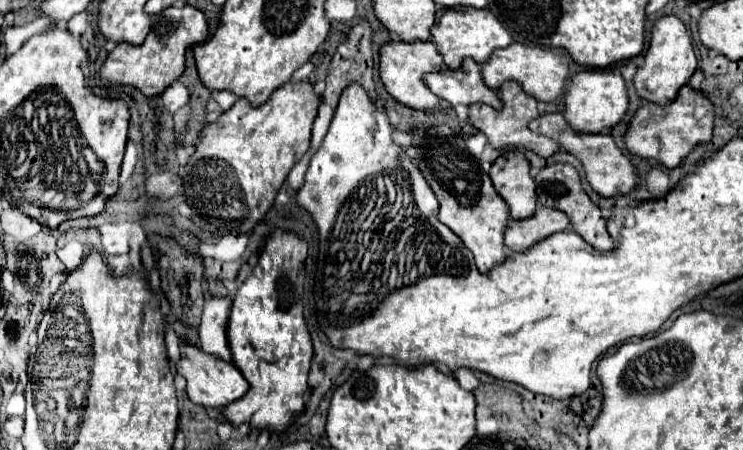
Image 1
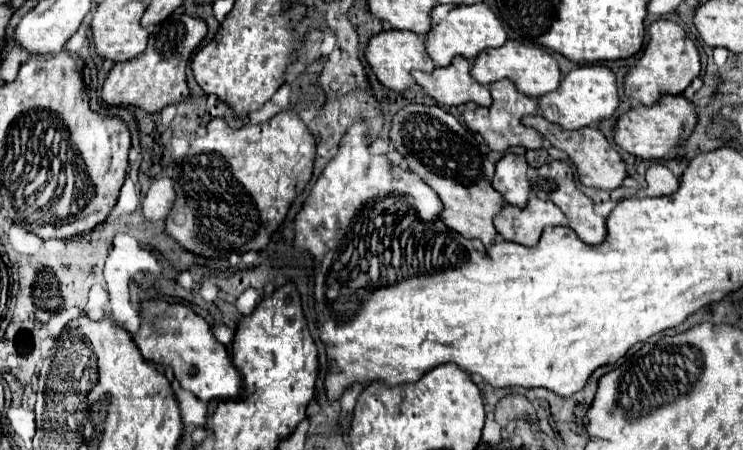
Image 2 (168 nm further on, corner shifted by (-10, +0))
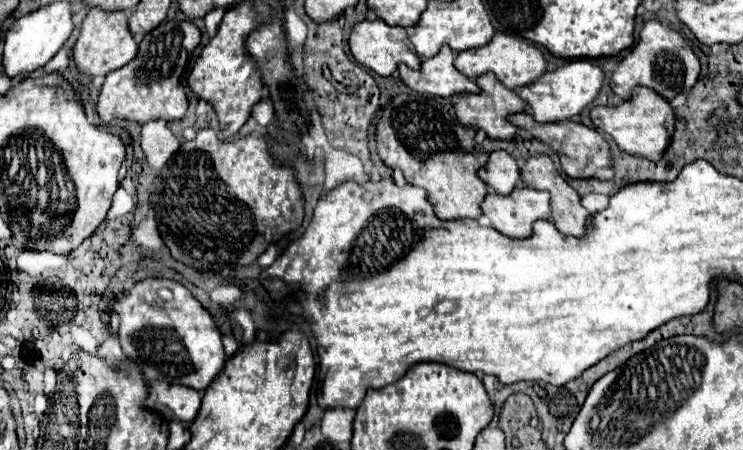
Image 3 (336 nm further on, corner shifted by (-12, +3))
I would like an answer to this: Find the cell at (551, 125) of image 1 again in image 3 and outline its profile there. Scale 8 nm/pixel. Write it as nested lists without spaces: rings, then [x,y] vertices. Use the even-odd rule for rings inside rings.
[[[526,112],[512,114],[512,116],[508,116],[508,120],[514,126],[528,130],[534,138],[538,138],[546,146],[550,146],[560,156],[560,168],[562,168],[562,172],[566,176],[570,176],[570,178],[592,178],[592,174],[598,168],[608,168],[610,166],[610,148],[608,148],[606,140],[594,128],[586,128],[584,124],[570,122],[570,120],[550,122],[550,124],[538,124]]]

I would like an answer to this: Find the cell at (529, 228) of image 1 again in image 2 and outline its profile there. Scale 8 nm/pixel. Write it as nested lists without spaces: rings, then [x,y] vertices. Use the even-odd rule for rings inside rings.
[[[530,197],[526,209],[506,205],[496,217],[494,225],[506,241],[532,247],[538,243],[544,227],[568,225],[568,219],[558,205]]]

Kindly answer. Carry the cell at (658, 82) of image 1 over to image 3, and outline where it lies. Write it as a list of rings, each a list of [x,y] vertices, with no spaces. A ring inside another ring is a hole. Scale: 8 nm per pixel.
[[[648,20],[640,30],[638,44],[620,60],[618,68],[612,72],[610,88],[622,100],[630,98],[634,86],[646,86],[658,92],[662,98],[672,100],[678,92],[690,90],[696,84],[698,74],[700,74],[700,62],[692,52],[692,48],[684,42],[684,38],[676,30],[662,26],[658,20]]]

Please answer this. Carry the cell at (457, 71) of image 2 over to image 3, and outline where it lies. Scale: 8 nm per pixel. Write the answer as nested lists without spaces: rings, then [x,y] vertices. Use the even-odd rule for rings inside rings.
[[[442,46],[436,56],[426,58],[420,64],[420,70],[412,70],[406,64],[400,64],[400,78],[408,88],[420,94],[450,98],[460,92],[478,92],[480,88],[476,82],[454,68],[454,56],[456,54],[448,46]]]

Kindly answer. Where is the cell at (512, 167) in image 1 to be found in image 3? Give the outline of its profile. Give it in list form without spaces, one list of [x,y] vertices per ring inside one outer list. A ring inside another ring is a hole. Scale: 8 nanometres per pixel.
[[[496,150],[488,156],[478,176],[486,182],[486,186],[496,190],[498,194],[508,194],[516,188],[520,180],[520,170],[516,166],[516,160],[508,152]]]

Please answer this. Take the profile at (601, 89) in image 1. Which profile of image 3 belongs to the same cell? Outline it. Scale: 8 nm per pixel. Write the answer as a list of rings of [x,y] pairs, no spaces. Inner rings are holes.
[[[572,60],[562,64],[554,72],[546,72],[538,80],[518,88],[516,92],[520,98],[524,98],[536,122],[560,122],[578,116],[582,108],[586,108],[598,96],[602,80],[604,80],[604,72],[598,66],[590,64],[588,60]]]

